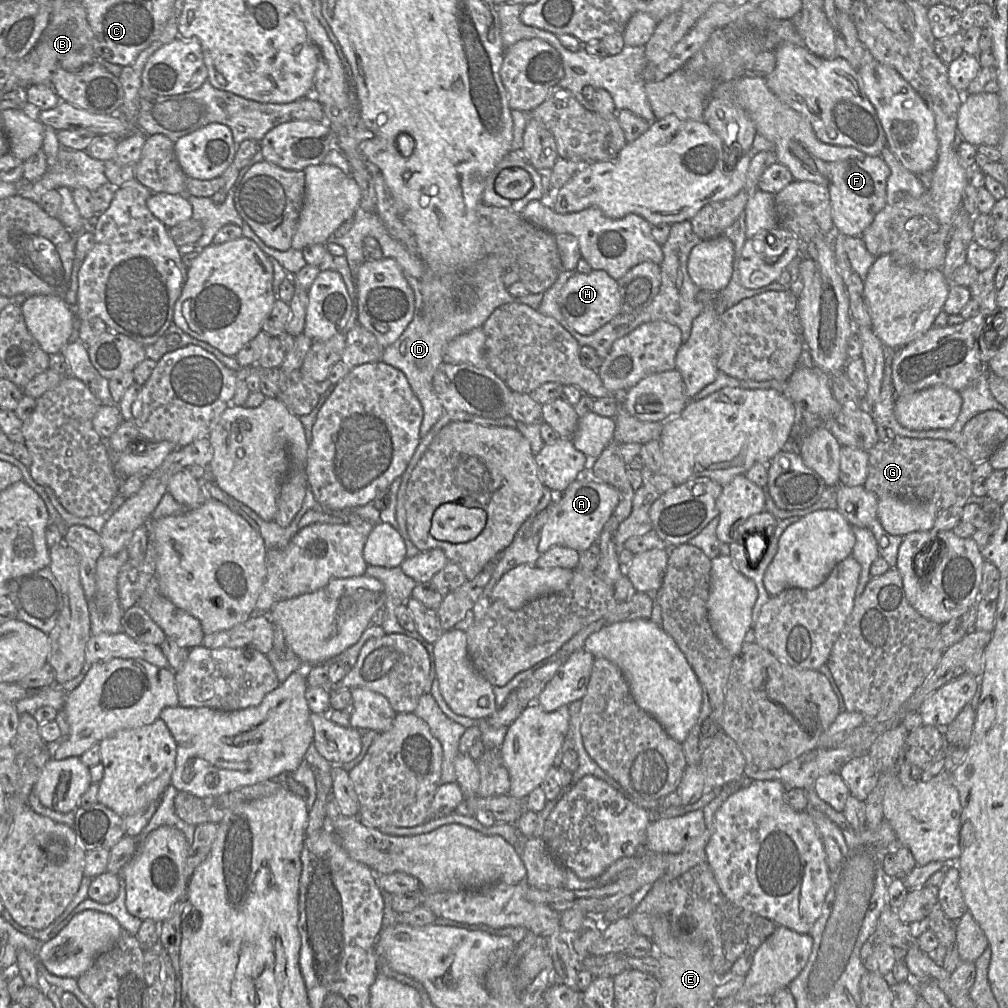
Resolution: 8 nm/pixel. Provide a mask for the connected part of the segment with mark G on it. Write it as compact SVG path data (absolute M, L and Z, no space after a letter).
M895 437L888 441L879 441L868 454L868 475L864 487L874 493L878 500L893 497L926 502L942 511L952 506L963 508L968 498L973 495L973 463L952 442Z

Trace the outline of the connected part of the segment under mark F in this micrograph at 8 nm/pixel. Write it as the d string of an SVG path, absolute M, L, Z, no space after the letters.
M740 77L717 83L713 96L730 98L748 113L756 132L775 145L777 162L789 169L795 181L811 181L827 187L831 217L837 232L861 237L885 207L890 169L882 158L866 155L852 147L829 145L818 140L810 123L769 90L765 77Z

